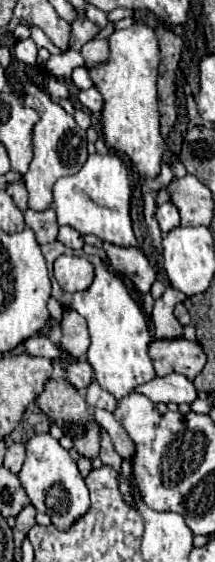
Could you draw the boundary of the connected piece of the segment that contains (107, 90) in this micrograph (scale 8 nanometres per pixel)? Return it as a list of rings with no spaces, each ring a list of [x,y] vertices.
[[[134,23],[132,27],[114,31],[110,37],[110,59],[108,63],[90,69],[94,85],[104,97],[102,127],[106,145],[128,155],[134,169],[142,179],[158,177],[164,153],[164,139],[158,123],[158,99],[156,99],[156,77],[160,64],[160,50],[154,29],[146,24]]]

